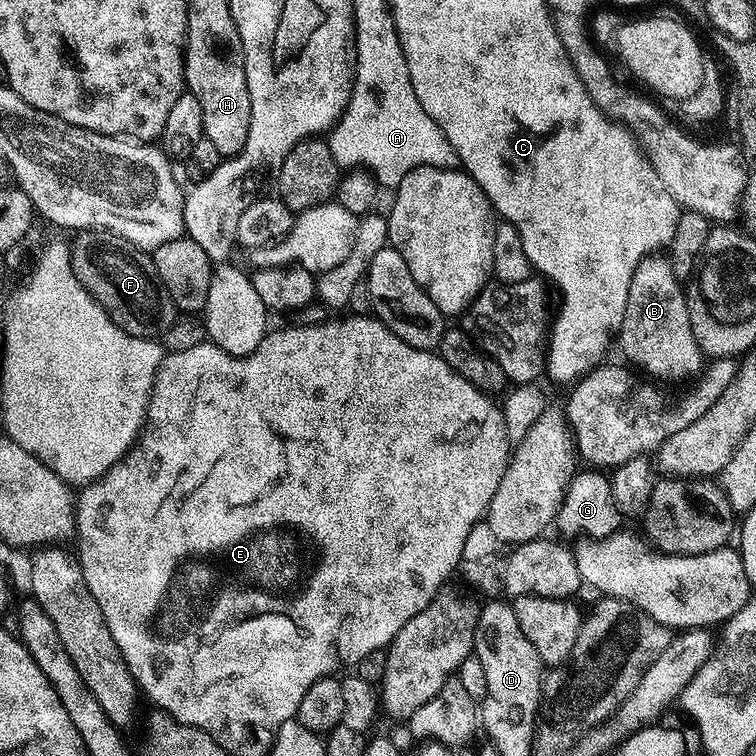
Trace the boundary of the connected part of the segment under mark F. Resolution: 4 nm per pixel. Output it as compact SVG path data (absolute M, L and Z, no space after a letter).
M116 238L80 240L74 244L76 277L87 292L106 310L108 317L126 334L159 341L178 319L178 309L170 294L160 287L151 255Z

